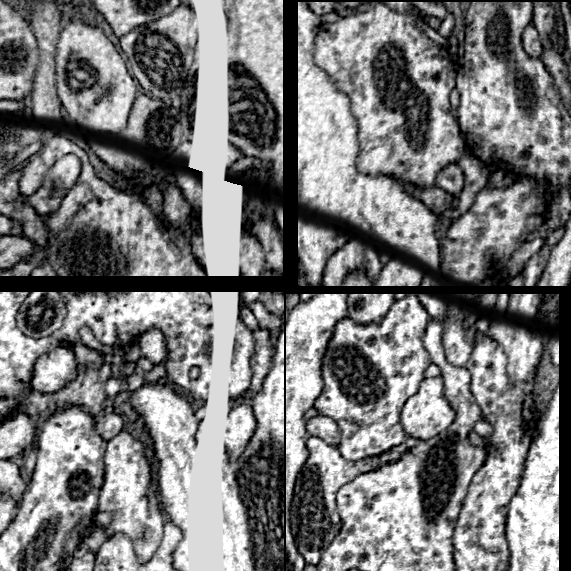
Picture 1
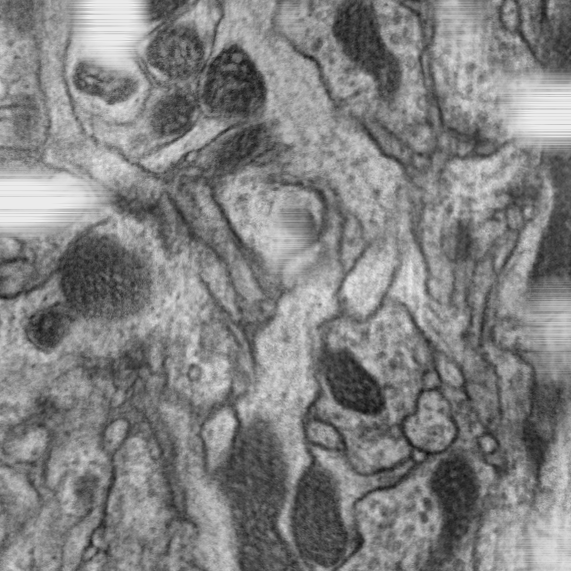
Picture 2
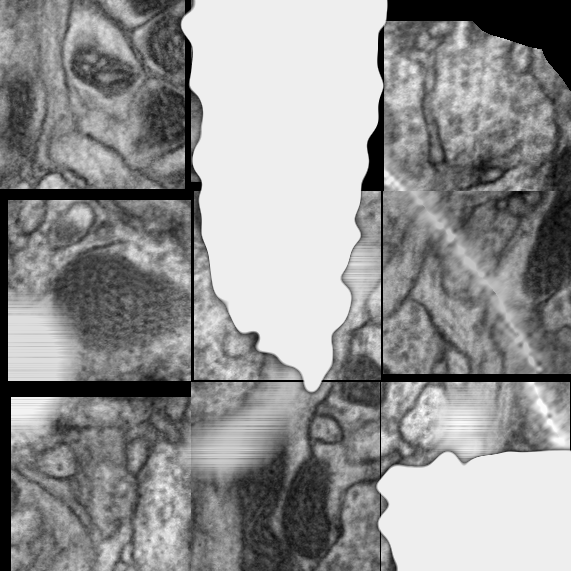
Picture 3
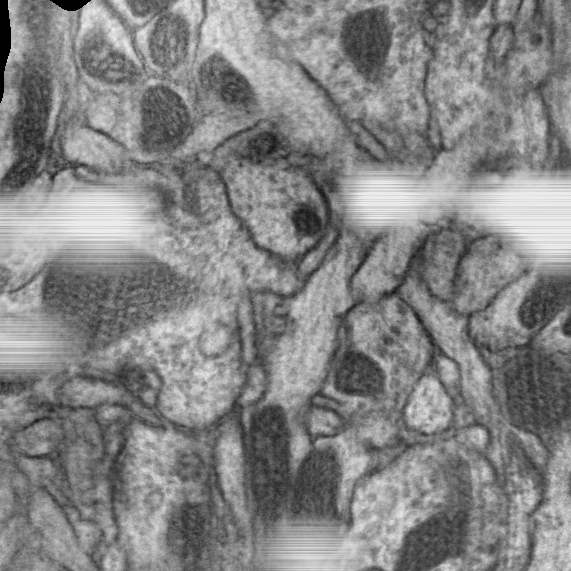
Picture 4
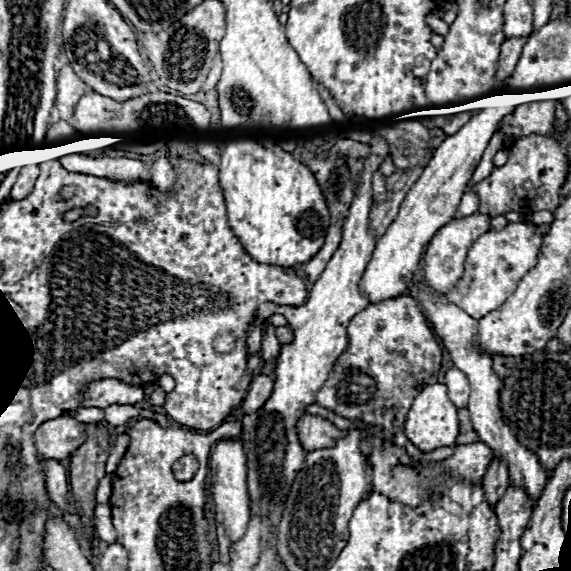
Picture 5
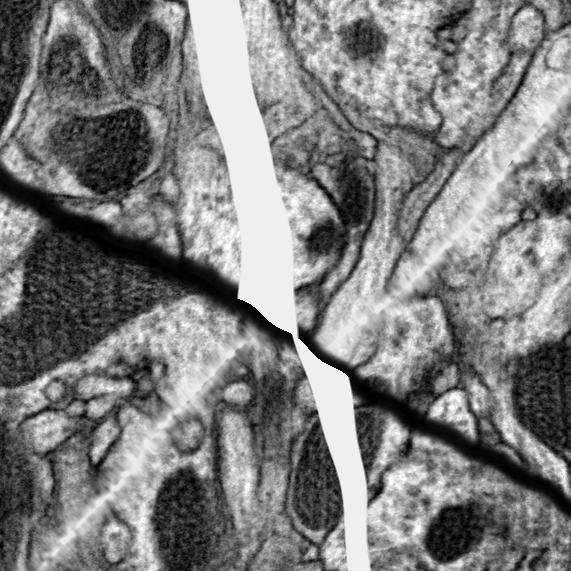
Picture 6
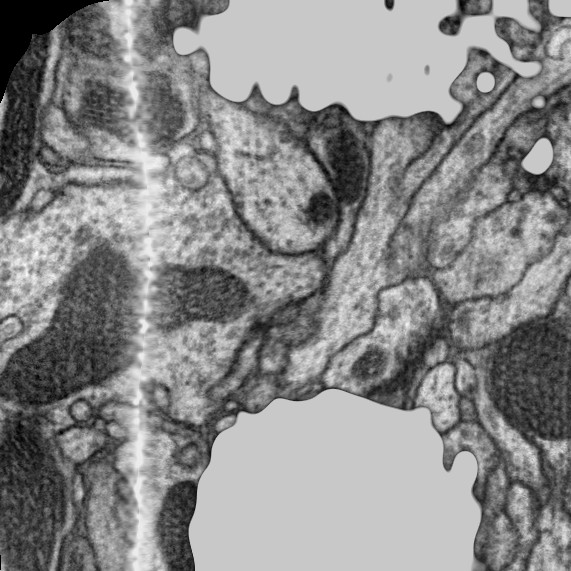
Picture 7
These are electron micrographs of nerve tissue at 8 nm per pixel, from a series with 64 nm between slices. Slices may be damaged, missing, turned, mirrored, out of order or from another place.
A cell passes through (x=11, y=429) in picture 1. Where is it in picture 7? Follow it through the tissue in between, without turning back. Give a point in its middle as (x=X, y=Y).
(x=78, y=443)

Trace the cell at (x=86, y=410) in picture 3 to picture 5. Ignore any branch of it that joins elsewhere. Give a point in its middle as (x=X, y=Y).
(x=108, y=392)

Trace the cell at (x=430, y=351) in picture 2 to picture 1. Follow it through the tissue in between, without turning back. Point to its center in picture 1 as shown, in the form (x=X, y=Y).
(x=409, y=506)

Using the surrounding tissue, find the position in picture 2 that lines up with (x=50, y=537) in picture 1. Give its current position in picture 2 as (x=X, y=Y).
(x=57, y=539)

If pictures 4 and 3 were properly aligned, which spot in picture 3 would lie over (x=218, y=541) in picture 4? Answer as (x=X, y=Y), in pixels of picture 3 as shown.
(x=209, y=536)

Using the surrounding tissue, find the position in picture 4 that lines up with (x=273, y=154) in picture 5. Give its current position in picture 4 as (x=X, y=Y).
(x=271, y=158)

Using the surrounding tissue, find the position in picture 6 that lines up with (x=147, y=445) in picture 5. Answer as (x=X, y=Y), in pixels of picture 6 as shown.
(x=136, y=436)

